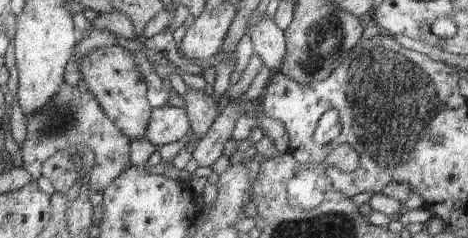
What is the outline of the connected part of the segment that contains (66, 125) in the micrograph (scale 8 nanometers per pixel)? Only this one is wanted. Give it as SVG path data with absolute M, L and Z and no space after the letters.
M64 84L60 86L58 94L52 98L52 102L42 108L40 112L28 115L27 134L24 144L20 145L23 168L32 175L32 181L41 177L42 164L46 159L56 156L60 151L69 147L86 145L96 155L96 173L100 175L98 187L103 189L114 179L118 179L128 167L131 166L129 141L131 139L122 133L116 124L104 114L100 104L96 102L94 94L81 93L78 86Z

